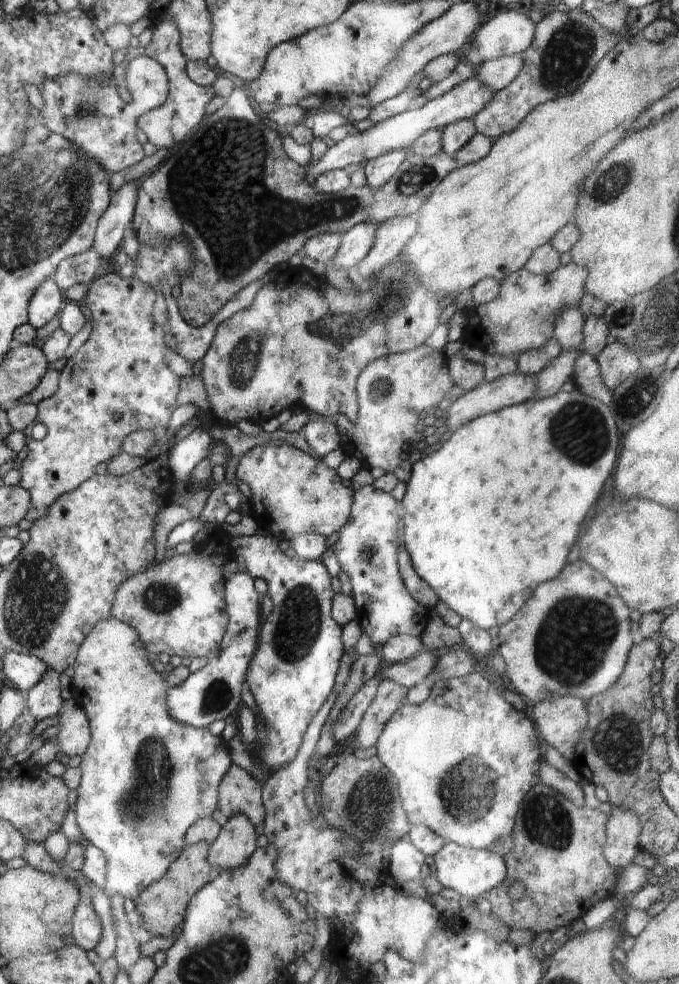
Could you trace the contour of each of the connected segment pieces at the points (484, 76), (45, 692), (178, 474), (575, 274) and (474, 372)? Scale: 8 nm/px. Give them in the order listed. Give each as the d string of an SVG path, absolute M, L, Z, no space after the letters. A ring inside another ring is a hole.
M523 54L502 56L486 61L476 68L474 73L482 82L492 90L499 91L512 82L523 67Z
M49 668L44 676L29 691L25 692L28 710L37 722L43 718L49 721L61 712L60 708L64 698L59 678L60 674Z
M197 426L186 438L177 441L169 452L169 467L178 483L190 483L191 472L202 459L208 459L212 448L209 428Z
M571 262L560 265L547 275L537 275L523 266L500 281L500 294L490 302L466 312L468 330L477 335L476 346L486 354L506 355L516 359L521 352L543 347L553 336L553 322L564 308L579 304L585 293L589 270Z
M456 352L446 359L450 377L460 389L467 392L485 380L485 368L480 363L466 359L462 353Z

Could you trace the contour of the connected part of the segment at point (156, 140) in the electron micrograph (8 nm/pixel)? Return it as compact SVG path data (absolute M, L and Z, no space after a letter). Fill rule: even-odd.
M160 19L153 30L150 45L145 48L130 47L126 58L120 62L120 69L123 69L136 57L150 57L157 60L167 72L169 95L166 102L152 110L144 111L142 117L138 118L138 123L141 124L140 129L144 131L149 142L156 148L172 148L174 144L178 144L180 140L184 140L190 133L198 129L207 115L208 103L215 96L212 87L200 86L188 76L188 60L181 51L180 39L181 32L174 20Z

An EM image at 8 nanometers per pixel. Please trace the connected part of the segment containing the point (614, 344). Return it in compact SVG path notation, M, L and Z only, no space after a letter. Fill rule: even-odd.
M611 340L596 356L603 383L613 390L642 367L639 356L621 342Z

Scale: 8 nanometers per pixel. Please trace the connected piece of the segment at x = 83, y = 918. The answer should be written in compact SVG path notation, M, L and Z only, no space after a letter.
M83 900L79 903L73 916L73 933L77 945L86 952L94 950L100 942L102 925L100 917L96 914L89 901Z

